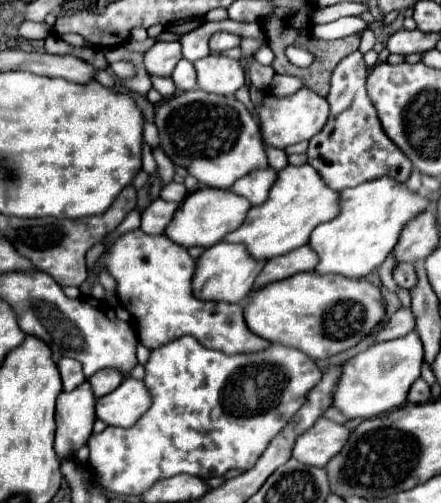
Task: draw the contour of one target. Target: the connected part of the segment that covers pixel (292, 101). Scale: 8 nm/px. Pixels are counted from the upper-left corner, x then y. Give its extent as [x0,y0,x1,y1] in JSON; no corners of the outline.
[258,88,328,148]

